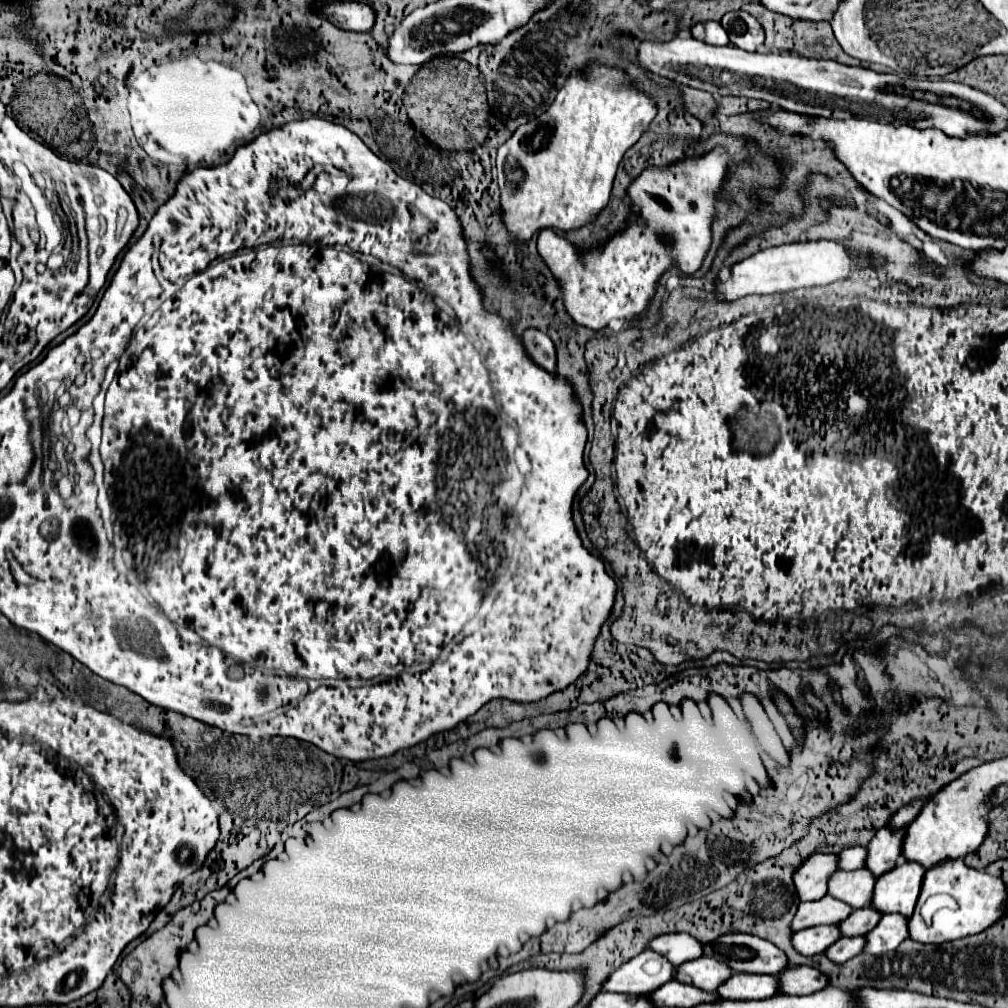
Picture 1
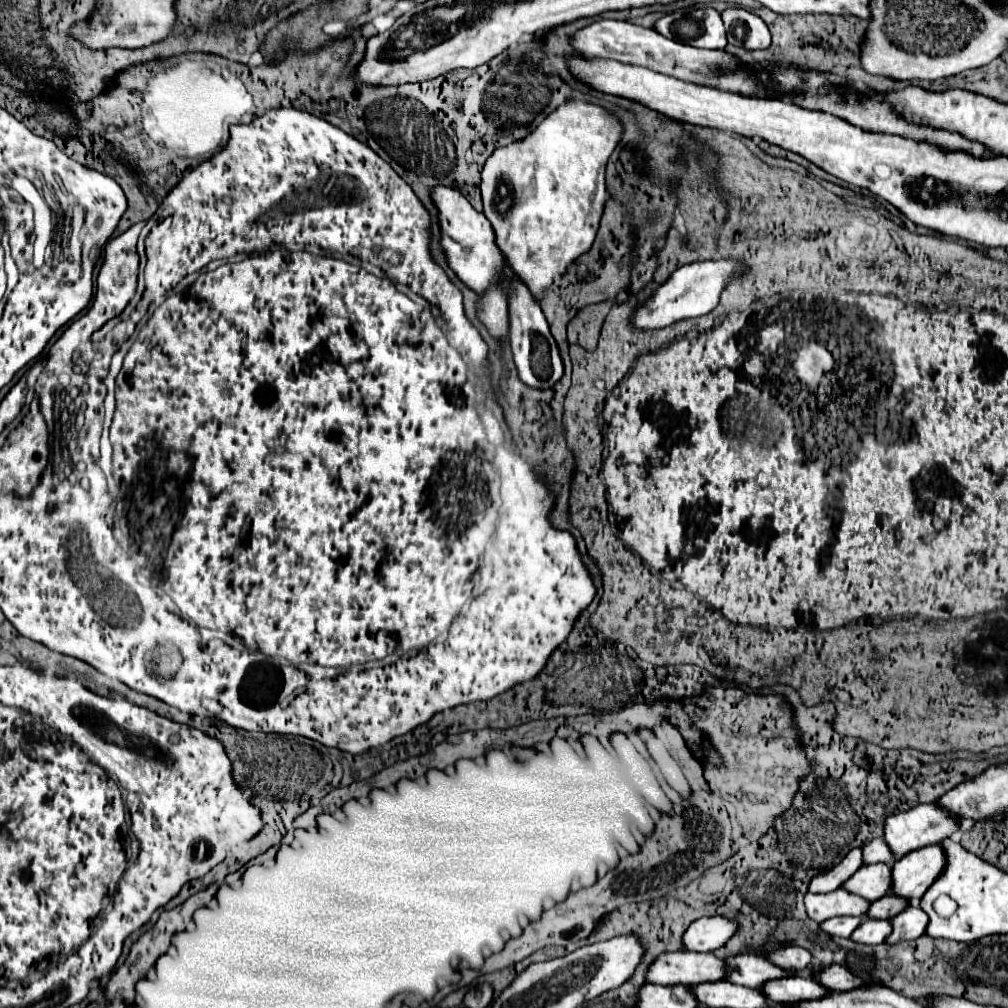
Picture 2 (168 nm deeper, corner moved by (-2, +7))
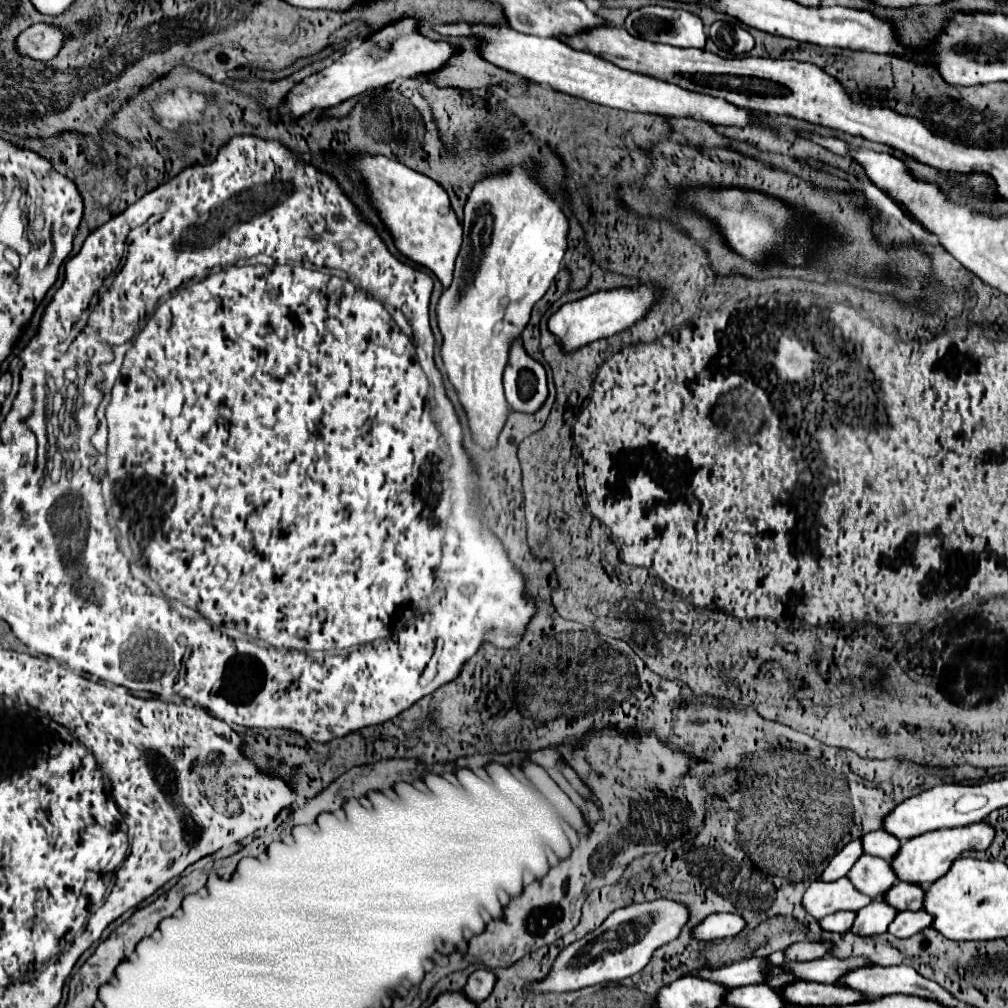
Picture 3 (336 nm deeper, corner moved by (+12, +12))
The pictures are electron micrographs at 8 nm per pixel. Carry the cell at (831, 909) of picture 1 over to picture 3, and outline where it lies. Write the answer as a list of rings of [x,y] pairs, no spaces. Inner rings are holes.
[[[848,877],[836,881],[814,881],[804,893],[804,907],[814,919],[826,917],[836,911],[858,911],[866,907],[872,899],[860,893]]]

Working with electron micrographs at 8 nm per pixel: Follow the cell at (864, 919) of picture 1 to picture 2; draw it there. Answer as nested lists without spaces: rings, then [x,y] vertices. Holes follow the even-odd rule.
[[[886,894],[880,900],[876,900],[876,902],[870,904],[870,908],[866,910],[866,918],[890,920],[890,918],[894,918],[894,914],[898,914],[906,906],[908,906],[908,902],[902,902],[902,898],[898,898],[894,894]]]

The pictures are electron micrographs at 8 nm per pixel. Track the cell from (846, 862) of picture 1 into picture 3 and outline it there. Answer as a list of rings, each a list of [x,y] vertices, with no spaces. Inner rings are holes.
[[[884,829],[864,835],[862,841],[864,841],[864,851],[868,855],[876,855],[876,857],[882,857],[882,859],[888,859],[888,861],[894,859],[896,853],[900,851],[900,841]]]

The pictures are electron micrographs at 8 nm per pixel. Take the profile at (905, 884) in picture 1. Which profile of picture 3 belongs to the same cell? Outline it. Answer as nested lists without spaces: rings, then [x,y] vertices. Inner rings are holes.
[[[986,821],[972,823],[966,827],[956,827],[956,829],[938,829],[938,831],[928,831],[924,835],[918,835],[906,843],[902,843],[898,857],[892,859],[892,869],[898,875],[900,881],[912,881],[914,885],[932,885],[940,877],[944,877],[952,863],[964,853],[964,851],[984,851],[992,845],[994,841],[994,827]]]

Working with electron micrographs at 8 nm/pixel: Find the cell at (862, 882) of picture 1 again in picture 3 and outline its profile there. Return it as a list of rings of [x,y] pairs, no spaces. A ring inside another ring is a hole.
[[[874,855],[860,857],[860,861],[852,867],[852,873],[848,873],[848,879],[856,885],[856,889],[872,899],[884,895],[898,881],[890,863]]]

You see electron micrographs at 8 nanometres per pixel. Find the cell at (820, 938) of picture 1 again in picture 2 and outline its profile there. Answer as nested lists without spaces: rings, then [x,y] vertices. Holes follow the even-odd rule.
[[[838,916],[830,918],[820,924],[820,930],[826,932],[828,936],[838,936],[838,938],[850,938],[850,934],[856,930],[856,926],[862,922],[862,918],[854,916]]]

